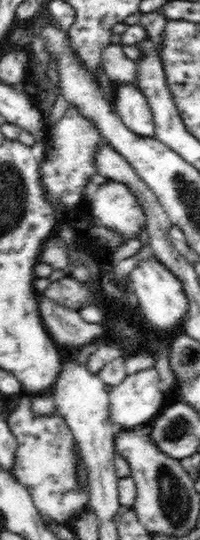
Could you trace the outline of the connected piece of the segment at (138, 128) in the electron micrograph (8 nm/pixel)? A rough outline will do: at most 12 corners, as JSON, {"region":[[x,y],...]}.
{"region":[[113,84],[112,106],[135,134],[154,137],[147,96]]}

